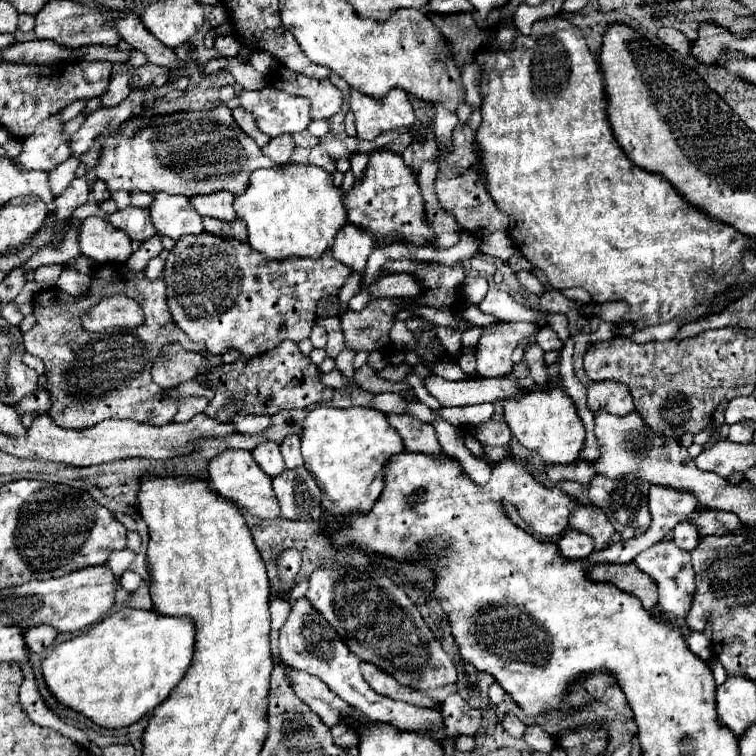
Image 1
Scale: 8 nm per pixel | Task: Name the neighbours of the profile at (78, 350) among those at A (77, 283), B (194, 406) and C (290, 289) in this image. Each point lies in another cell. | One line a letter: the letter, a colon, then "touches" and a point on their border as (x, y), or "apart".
A: touches (87, 292)
B: touches (176, 411)
C: touches (172, 315)

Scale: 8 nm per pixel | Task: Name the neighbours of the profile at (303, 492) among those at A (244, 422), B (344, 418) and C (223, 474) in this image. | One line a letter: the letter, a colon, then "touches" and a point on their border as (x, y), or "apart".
A: apart
B: touches (318, 486)
C: touches (275, 497)

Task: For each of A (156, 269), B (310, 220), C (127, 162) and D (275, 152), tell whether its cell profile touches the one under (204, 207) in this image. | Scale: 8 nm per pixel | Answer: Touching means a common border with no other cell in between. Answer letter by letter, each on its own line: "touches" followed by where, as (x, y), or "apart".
A: apart
B: touches (234, 207)
C: touches (213, 192)
D: apart

